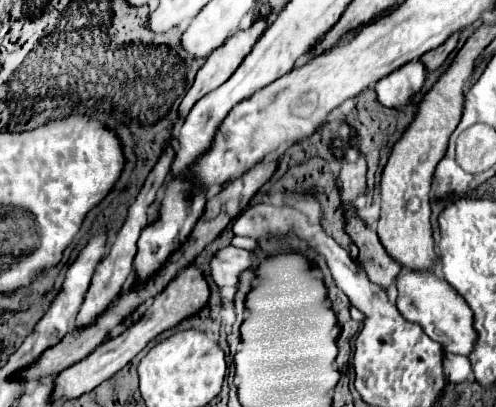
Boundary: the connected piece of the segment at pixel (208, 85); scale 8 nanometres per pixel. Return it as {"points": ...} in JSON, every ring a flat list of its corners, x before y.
{"points":[[262,16,254,20,254,24,248,30,238,30,234,36,230,36,220,48,216,48,206,58,206,64,198,70,192,88,186,92,180,104,180,118,184,118,204,94,212,92,232,76,232,72,238,68,244,56,252,50,254,42,264,34,266,28,268,28,268,16]]}

